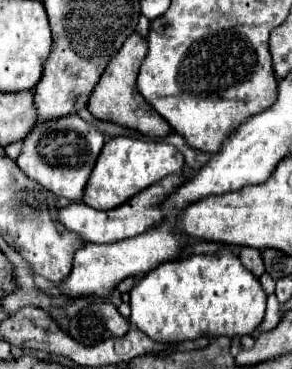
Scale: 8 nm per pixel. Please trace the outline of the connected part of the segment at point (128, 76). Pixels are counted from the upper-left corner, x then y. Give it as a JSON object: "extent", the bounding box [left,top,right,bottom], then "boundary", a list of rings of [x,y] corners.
{"extent":[87,33,173,137],"boundary":[[[133,33],[123,43],[119,53],[111,59],[111,63],[107,65],[105,73],[101,75],[99,83],[95,85],[95,89],[93,89],[93,93],[89,97],[87,109],[97,119],[137,129],[139,133],[149,135],[149,137],[165,137],[165,135],[169,135],[173,131],[171,125],[141,97],[141,93],[137,89],[137,73],[139,73],[139,67],[141,67],[145,55],[147,55],[147,41],[139,33]]]}

